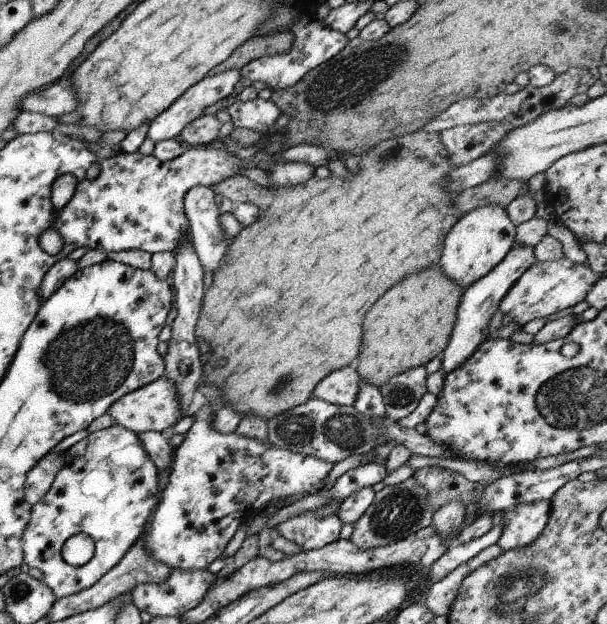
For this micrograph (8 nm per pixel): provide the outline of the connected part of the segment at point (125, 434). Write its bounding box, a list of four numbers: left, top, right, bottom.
[21,424,158,599]

